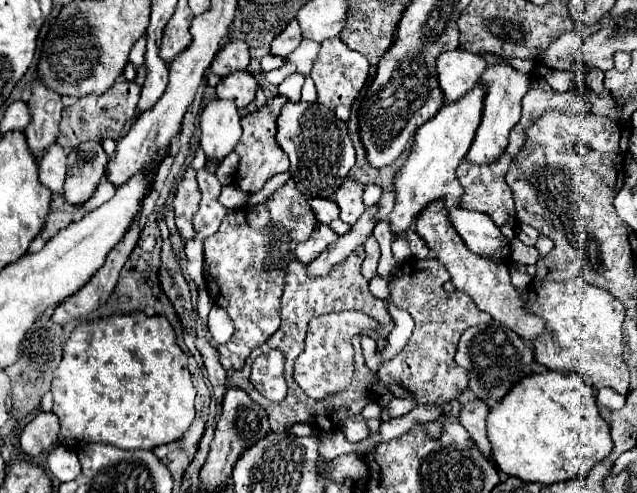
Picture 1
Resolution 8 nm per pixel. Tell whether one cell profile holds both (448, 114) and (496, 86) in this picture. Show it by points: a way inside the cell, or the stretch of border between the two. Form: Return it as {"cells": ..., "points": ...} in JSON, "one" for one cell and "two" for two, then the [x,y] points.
{"cells":"two","points":[[464,160],[482,121],[487,85],[480,80]]}

